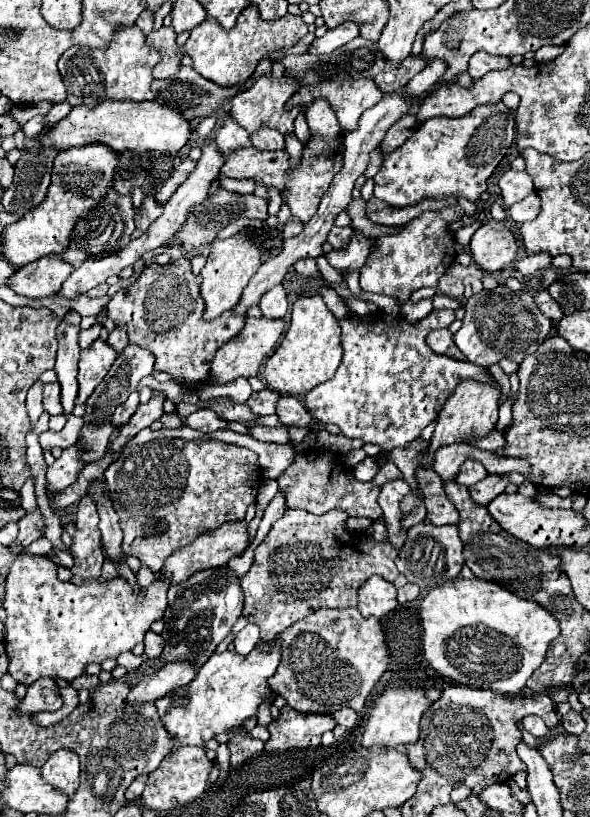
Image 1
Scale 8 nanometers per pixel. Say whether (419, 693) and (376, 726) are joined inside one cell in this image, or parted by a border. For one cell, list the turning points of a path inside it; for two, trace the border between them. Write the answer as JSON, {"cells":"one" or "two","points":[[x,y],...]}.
{"cells":"one","points":[[391,723]]}

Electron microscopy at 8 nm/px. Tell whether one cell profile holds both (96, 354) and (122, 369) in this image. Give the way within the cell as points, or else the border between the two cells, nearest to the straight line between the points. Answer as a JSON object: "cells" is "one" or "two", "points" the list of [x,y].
{"cells":"two","points":[[85,403],[95,391],[95,388],[103,381],[118,355]]}

